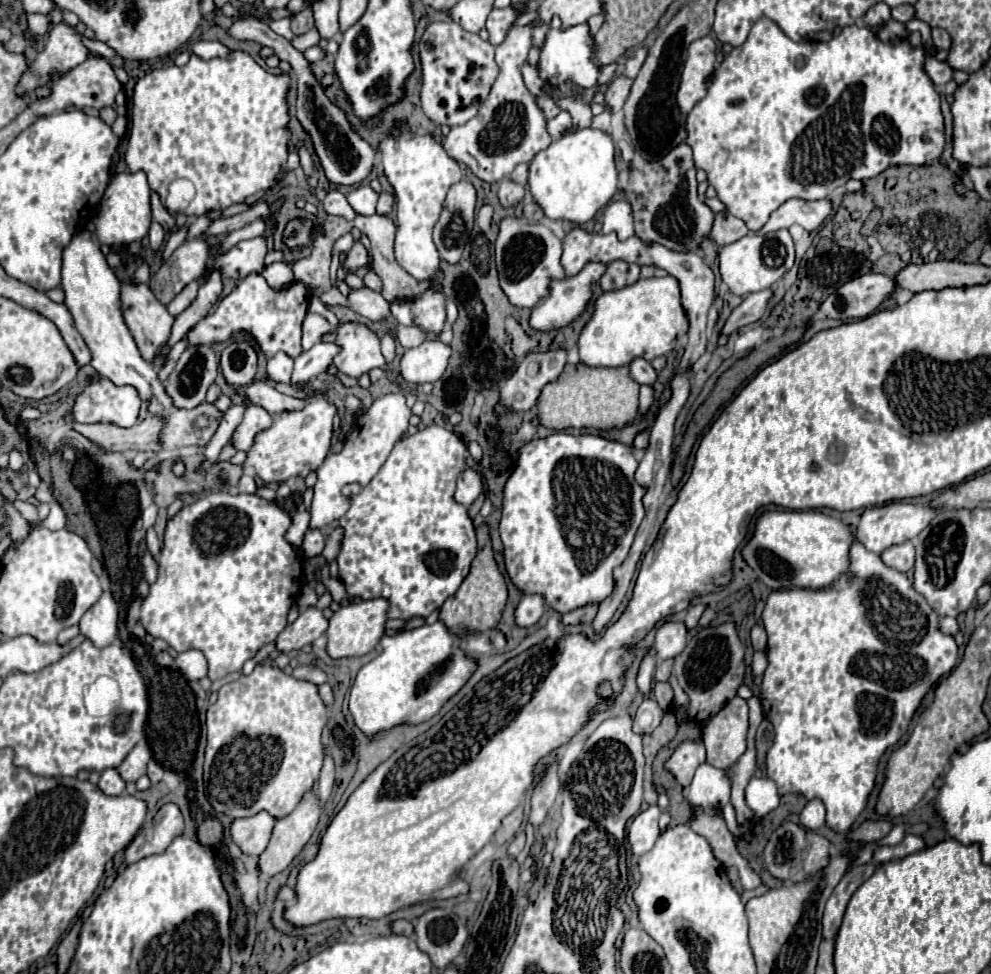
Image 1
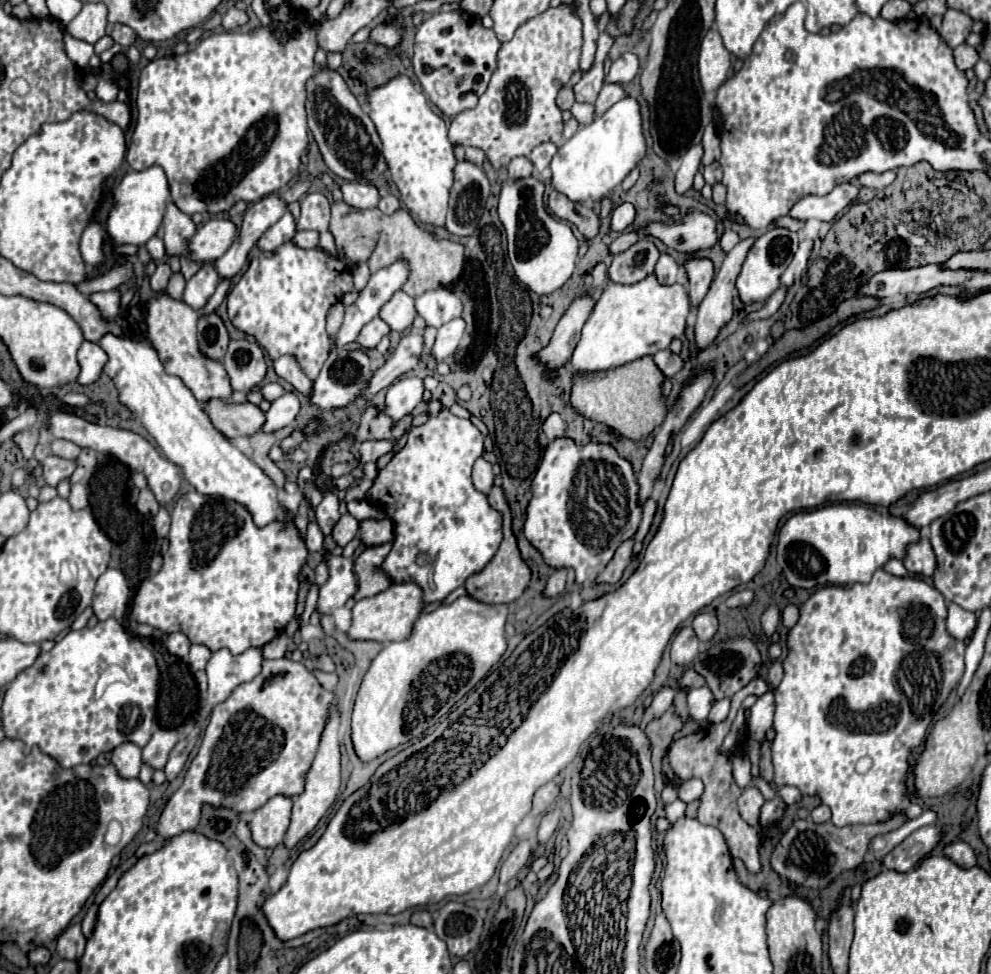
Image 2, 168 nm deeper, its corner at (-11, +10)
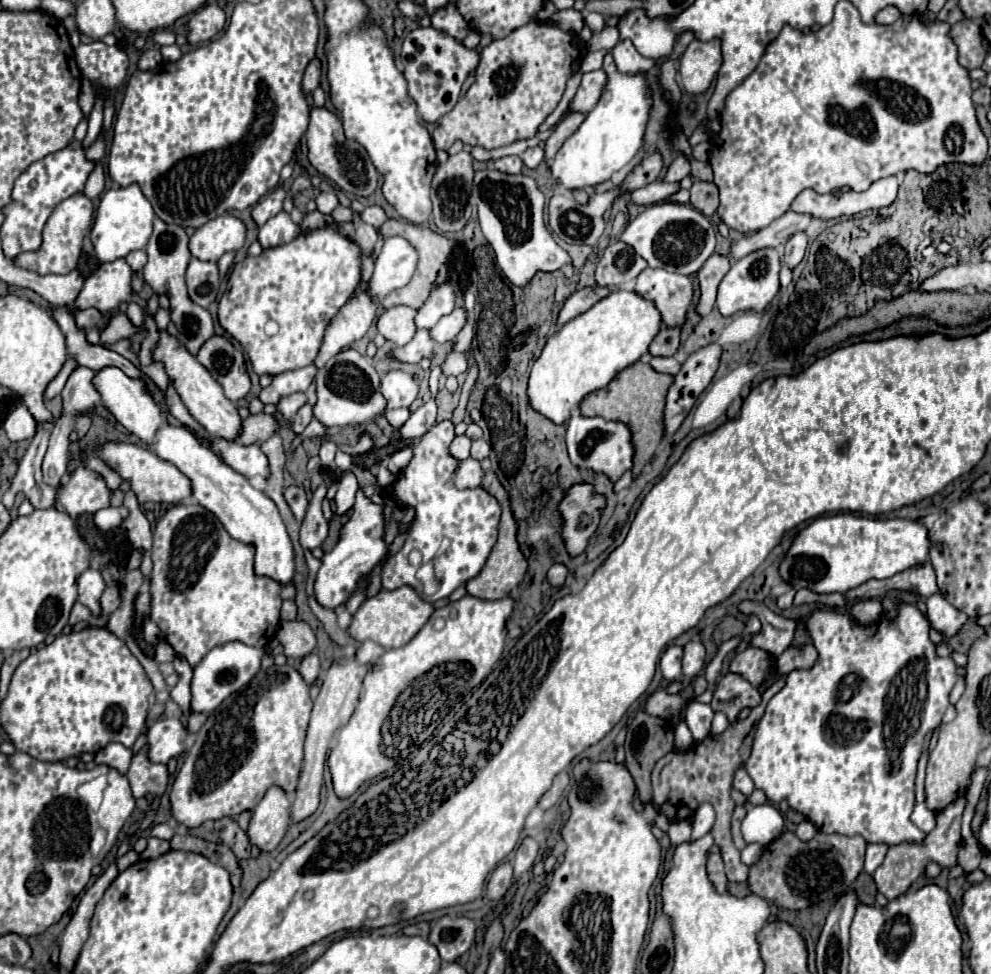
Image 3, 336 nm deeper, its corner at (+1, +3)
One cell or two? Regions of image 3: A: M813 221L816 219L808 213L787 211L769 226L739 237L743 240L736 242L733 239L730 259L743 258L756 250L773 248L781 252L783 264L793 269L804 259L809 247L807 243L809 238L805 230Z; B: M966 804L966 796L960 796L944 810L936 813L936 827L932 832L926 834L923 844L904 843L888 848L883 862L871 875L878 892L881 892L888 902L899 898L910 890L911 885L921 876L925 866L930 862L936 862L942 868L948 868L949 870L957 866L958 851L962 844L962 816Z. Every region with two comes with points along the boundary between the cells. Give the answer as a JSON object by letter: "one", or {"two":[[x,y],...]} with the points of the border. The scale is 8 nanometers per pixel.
{"A":{"two":[[804,231],[797,231],[780,251]]},"B":"one"}

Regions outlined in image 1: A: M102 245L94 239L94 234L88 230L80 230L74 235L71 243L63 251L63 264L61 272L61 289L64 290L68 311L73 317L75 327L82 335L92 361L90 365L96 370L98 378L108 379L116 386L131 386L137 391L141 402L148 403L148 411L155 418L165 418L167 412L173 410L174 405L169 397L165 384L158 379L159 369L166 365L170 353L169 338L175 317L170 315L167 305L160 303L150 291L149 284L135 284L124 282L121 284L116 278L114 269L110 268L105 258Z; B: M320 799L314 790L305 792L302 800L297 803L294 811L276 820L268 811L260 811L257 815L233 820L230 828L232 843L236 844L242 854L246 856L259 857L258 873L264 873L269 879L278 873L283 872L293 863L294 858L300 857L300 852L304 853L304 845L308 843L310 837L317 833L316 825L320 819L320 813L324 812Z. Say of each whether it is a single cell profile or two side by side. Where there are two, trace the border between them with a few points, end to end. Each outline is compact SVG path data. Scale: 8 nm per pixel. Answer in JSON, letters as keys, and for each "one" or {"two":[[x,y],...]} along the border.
{"A":{"two":[[121,284],[120,305],[125,325],[133,338],[139,354],[158,370]]},"B":{"two":[[276,820],[265,849],[259,856]]}}

